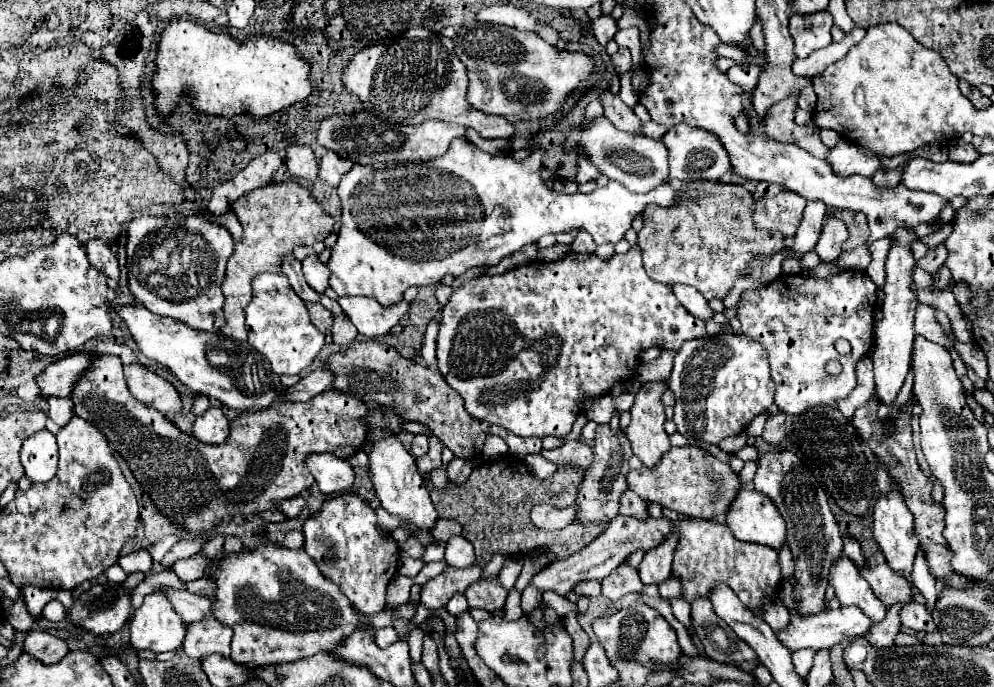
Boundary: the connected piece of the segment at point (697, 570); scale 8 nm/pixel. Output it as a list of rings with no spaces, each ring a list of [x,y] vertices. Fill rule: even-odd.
[[[686,518],[680,522],[680,542],[674,554],[672,574],[682,580],[684,598],[688,602],[698,596],[708,596],[716,582],[726,582],[756,616],[760,616],[760,602],[776,596],[780,588],[778,552],[774,548],[740,542],[726,524],[716,524],[710,520]]]

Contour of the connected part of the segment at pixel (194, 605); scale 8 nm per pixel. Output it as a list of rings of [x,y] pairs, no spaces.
[[[166,588],[164,596],[168,596],[172,608],[176,608],[176,614],[186,624],[198,622],[204,616],[214,616],[212,614],[212,600],[210,598],[190,594],[188,590],[180,590],[180,588]]]

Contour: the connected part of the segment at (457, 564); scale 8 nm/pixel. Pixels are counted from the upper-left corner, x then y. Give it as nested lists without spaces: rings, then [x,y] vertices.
[[[452,536],[452,540],[446,542],[446,564],[454,568],[466,568],[476,562],[476,556],[472,552],[472,544],[464,540],[464,536]]]

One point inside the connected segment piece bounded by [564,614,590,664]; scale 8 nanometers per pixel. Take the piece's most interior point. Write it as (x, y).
(581, 642)

